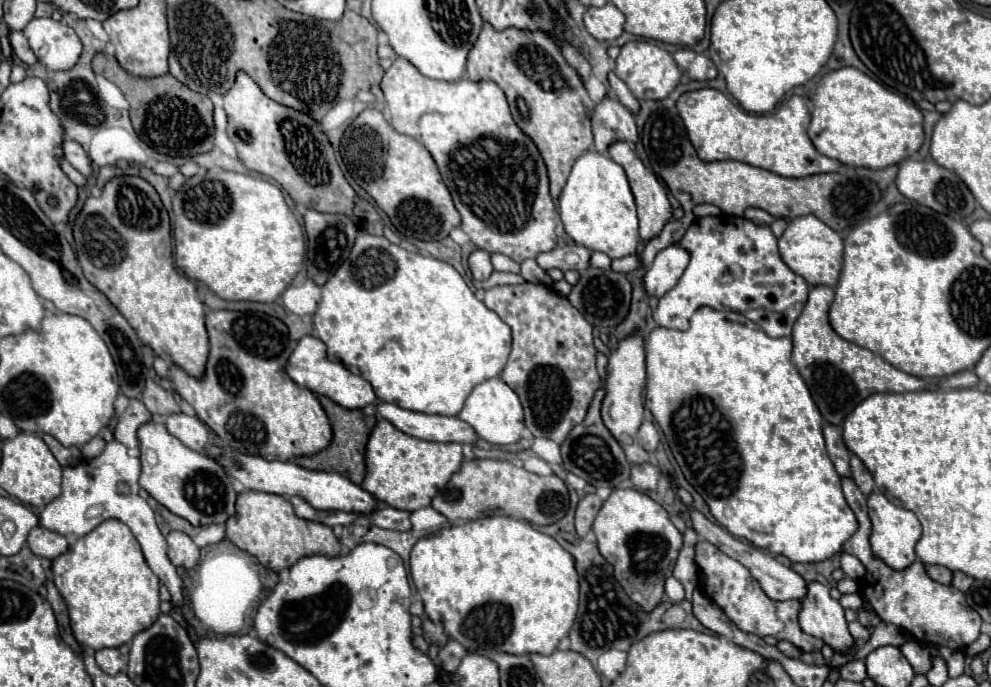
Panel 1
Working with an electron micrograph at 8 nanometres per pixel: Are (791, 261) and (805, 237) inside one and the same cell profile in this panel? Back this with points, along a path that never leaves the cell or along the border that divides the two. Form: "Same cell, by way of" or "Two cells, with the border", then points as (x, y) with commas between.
Same cell, by way of (788, 258), (796, 250)

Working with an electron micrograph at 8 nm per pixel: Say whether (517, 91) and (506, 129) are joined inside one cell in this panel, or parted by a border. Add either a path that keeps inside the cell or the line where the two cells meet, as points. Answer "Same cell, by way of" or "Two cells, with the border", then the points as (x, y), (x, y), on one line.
Two cells, with the border (465, 77), (474, 82), (494, 81), (501, 87), (506, 95), (515, 123), (538, 147), (546, 167)

